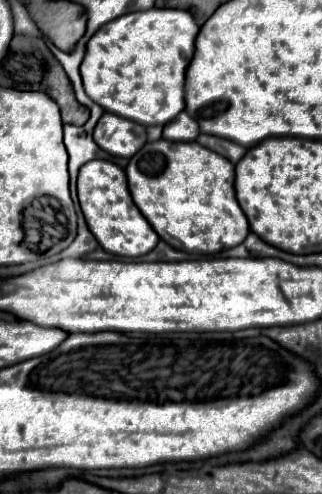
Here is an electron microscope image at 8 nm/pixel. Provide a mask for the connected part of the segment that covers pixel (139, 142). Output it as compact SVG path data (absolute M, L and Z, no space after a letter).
M104 112L96 124L94 142L112 156L132 158L146 142L146 128L122 116Z

